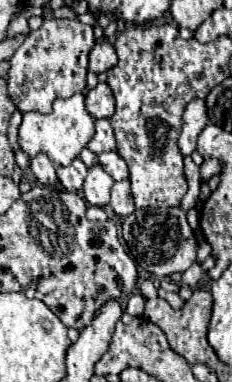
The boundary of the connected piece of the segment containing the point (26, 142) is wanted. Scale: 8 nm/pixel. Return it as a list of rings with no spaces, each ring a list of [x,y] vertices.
[[[76,93],[68,99],[54,101],[54,111],[50,115],[40,113],[26,113],[20,125],[20,147],[34,157],[36,153],[46,153],[54,165],[70,165],[74,157],[80,155],[82,147],[94,135],[94,117],[86,111],[86,97],[84,93]]]

